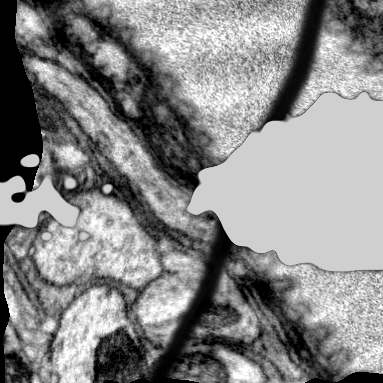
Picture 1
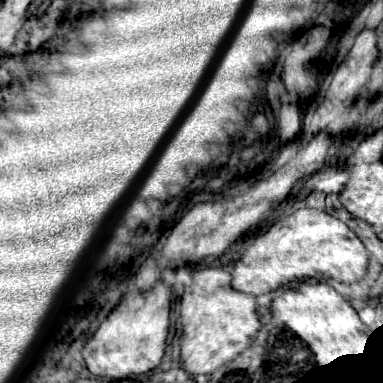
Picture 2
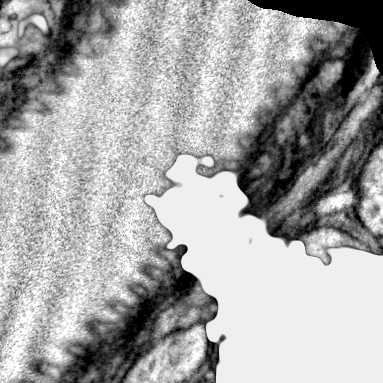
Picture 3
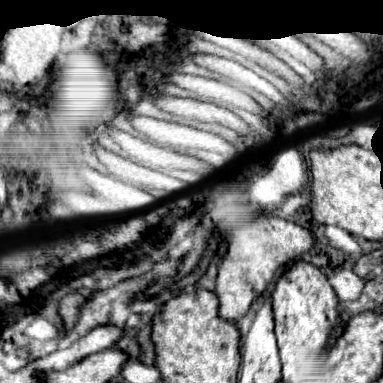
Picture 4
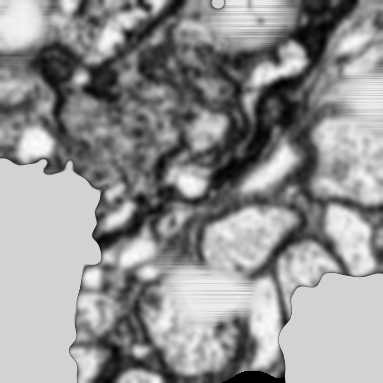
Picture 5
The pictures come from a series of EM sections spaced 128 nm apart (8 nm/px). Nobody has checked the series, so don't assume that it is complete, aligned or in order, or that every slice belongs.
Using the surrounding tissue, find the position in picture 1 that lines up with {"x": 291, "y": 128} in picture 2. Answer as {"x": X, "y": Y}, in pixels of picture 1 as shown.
{"x": 123, "y": 107}

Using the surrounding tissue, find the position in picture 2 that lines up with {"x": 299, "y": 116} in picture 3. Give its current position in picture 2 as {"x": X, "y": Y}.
{"x": 282, "y": 87}

